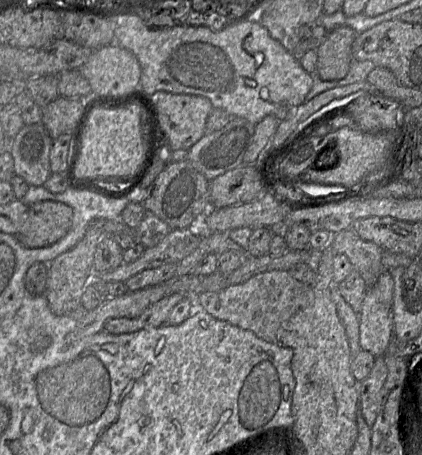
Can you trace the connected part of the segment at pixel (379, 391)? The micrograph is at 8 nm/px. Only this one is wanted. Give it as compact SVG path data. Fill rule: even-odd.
M378 356L368 376L360 382L360 408L369 427L372 427L383 406L383 386L388 375L384 356Z

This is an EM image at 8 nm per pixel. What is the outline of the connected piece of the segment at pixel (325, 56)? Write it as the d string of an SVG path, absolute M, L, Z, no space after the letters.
M339 26L329 32L326 40L317 48L316 72L323 81L341 80L347 75L356 35L350 27Z

